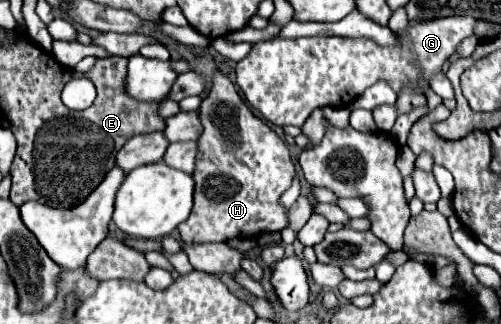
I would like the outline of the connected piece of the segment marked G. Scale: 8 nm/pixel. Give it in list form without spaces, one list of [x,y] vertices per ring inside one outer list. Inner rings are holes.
[[[448,17],[448,19],[426,21],[426,23],[410,21],[410,31],[408,31],[408,35],[406,35],[406,37],[400,35],[400,41],[402,41],[400,47],[380,47],[380,45],[376,45],[376,43],[370,41],[370,39],[348,39],[348,37],[300,37],[300,39],[284,39],[284,37],[276,37],[276,39],[272,39],[272,41],[256,43],[256,45],[252,47],[252,51],[250,51],[242,61],[236,63],[236,85],[238,85],[238,87],[242,89],[242,93],[246,95],[246,101],[248,101],[256,111],[260,111],[262,117],[268,119],[270,123],[274,123],[274,125],[278,125],[278,127],[286,127],[286,125],[298,125],[298,127],[302,127],[304,121],[308,119],[308,115],[310,115],[316,107],[326,107],[326,105],[330,105],[330,107],[344,107],[344,105],[350,105],[350,103],[354,101],[354,97],[362,95],[370,85],[374,85],[374,83],[380,81],[380,79],[388,81],[396,93],[400,93],[402,87],[414,87],[414,89],[420,89],[420,91],[422,91],[422,87],[418,85],[418,65],[422,67],[422,71],[424,71],[424,79],[428,81],[432,73],[436,73],[436,71],[442,69],[444,61],[446,61],[446,59],[456,51],[456,47],[462,43],[462,39],[474,35],[474,31],[476,31],[476,19],[472,19],[472,17]]]

